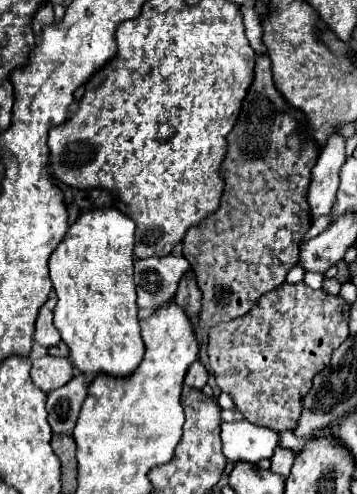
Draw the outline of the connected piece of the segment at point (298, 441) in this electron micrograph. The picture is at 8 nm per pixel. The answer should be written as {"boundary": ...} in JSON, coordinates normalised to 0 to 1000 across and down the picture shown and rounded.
{"boundary":[[[818,868],[784,877],[784,905],[807,909],[807,913],[824,913],[824,921],[835,921],[852,909],[857,893],[863,893],[863,885],[835,885],[835,881],[824,881]]]}

